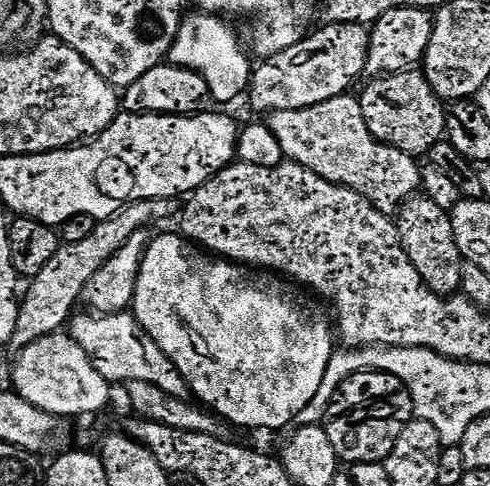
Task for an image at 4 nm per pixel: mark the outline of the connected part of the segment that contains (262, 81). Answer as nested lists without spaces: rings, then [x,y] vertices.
[[[323,23],[323,28],[303,37],[300,43],[261,61],[254,70],[246,92],[252,109],[269,114],[306,109],[349,93],[350,83],[362,76],[369,52],[370,33],[364,24]]]

